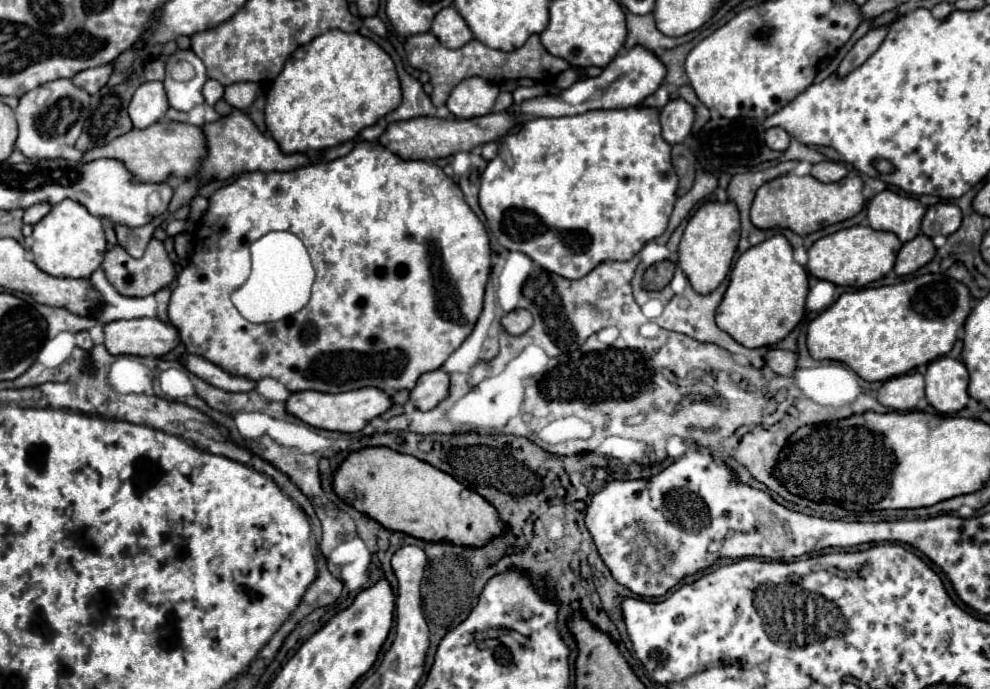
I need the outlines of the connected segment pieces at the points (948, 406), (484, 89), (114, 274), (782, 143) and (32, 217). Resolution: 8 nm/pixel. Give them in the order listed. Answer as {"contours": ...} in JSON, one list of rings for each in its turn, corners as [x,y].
{"contours":[[[[943,356],[929,364],[925,372],[925,396],[939,414],[957,414],[967,406],[969,374],[961,360]]],[[[471,76],[461,80],[453,88],[447,100],[447,108],[453,112],[455,118],[461,118],[461,120],[485,116],[493,110],[497,94],[499,94],[497,84],[491,84],[479,76]]],[[[155,238],[147,244],[147,250],[145,250],[145,254],[143,254],[139,260],[133,258],[133,256],[129,256],[129,254],[117,244],[113,250],[109,250],[109,252],[105,254],[103,270],[105,270],[105,274],[107,274],[107,280],[109,280],[109,282],[115,286],[115,290],[117,290],[119,294],[123,294],[123,296],[149,296],[149,294],[155,294],[155,292],[159,292],[161,288],[169,286],[169,284],[173,282],[173,278],[175,278],[175,266],[173,266],[173,262],[169,260],[163,242],[161,242],[161,240],[155,240]]],[[[769,128],[769,130],[765,132],[765,144],[767,144],[771,150],[779,150],[779,152],[787,150],[789,140],[791,140],[791,136],[789,136],[783,128]]],[[[39,202],[39,204],[35,204],[35,206],[29,206],[29,208],[25,210],[23,222],[25,222],[25,224],[37,224],[49,210],[51,210],[51,204],[49,204],[49,202]]]]}

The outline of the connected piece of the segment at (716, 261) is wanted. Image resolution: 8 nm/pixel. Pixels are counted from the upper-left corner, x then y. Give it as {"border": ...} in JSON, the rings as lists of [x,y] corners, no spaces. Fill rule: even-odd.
{"border":[[[705,202],[687,222],[679,244],[679,268],[699,294],[709,294],[727,276],[739,242],[739,210],[733,202]]]}

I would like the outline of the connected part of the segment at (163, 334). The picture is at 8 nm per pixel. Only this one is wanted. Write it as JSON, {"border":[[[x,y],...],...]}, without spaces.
{"border":[[[159,318],[115,320],[105,326],[105,346],[111,354],[165,356],[179,344],[179,330]]]}

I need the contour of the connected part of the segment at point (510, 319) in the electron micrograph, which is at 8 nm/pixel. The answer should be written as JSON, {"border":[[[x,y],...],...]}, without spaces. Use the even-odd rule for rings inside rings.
{"border":[[[517,308],[517,310],[503,316],[501,326],[503,326],[505,332],[509,332],[513,336],[519,336],[519,334],[523,334],[523,332],[527,332],[531,328],[531,322],[533,322],[531,312],[525,310],[525,308]]]}

